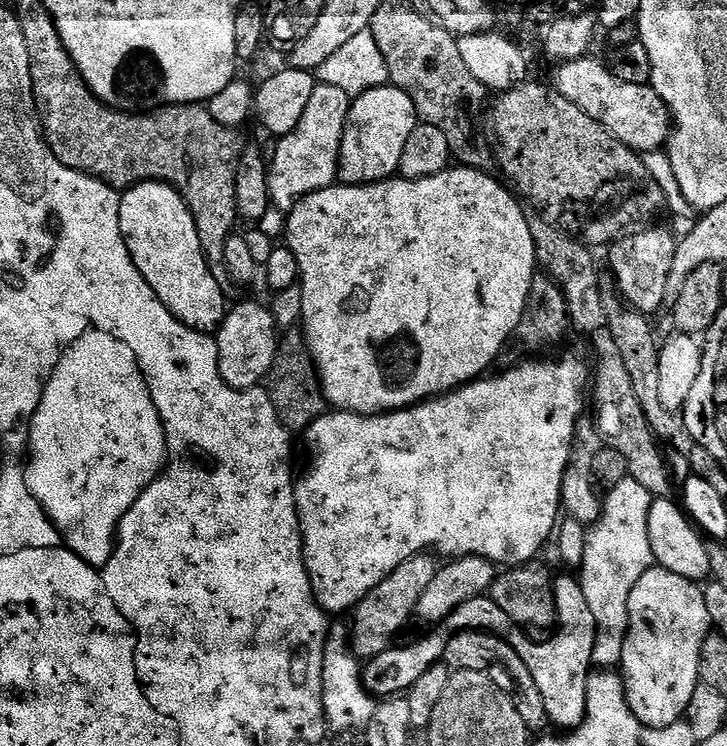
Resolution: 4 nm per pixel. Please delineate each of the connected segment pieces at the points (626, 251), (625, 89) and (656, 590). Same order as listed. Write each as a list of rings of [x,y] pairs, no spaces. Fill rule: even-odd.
[[[644,228],[633,236],[624,236],[611,245],[608,260],[612,263],[611,279],[615,280],[621,296],[627,303],[645,314],[659,310],[664,298],[669,297],[668,279],[670,266],[674,262],[677,237],[664,228]]]
[[[593,58],[570,60],[559,65],[554,87],[578,110],[586,110],[594,122],[602,125],[632,151],[641,154],[661,151],[674,131],[674,121],[662,98],[647,84],[631,84],[614,78],[603,63]]]
[[[653,566],[646,570],[646,574],[642,574],[642,578],[638,578],[637,585],[634,590],[630,590],[630,602],[628,603],[628,637],[624,643],[622,650],[622,658],[620,659],[619,667],[622,669],[622,677],[625,688],[625,698],[629,704],[634,718],[638,722],[645,725],[647,728],[664,728],[672,723],[683,721],[688,715],[688,707],[690,700],[694,696],[700,682],[700,651],[702,650],[702,642],[710,635],[710,625],[708,623],[708,615],[706,614],[706,602],[704,601],[704,593],[701,585],[695,580],[687,580],[678,574],[674,574],[670,570],[659,566]]]

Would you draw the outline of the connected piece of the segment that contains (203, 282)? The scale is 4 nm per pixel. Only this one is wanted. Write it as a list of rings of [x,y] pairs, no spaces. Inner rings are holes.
[[[142,180],[133,188],[127,189],[120,198],[120,229],[122,238],[130,250],[130,258],[134,266],[146,278],[150,290],[158,294],[160,301],[186,326],[190,326],[199,332],[215,333],[220,327],[226,315],[226,303],[224,304],[225,289],[214,278],[210,266],[204,257],[200,235],[196,229],[194,218],[182,198],[182,194],[175,192],[169,184],[163,184],[157,180]]]

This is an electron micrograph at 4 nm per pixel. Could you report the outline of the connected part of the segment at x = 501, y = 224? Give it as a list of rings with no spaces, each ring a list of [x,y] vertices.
[[[452,166],[442,174],[421,180],[393,178],[379,180],[377,184],[337,183],[333,187],[303,196],[287,213],[286,246],[294,258],[298,258],[300,287],[303,290],[302,331],[308,352],[316,362],[316,371],[320,373],[324,397],[333,409],[359,412],[361,416],[375,416],[382,412],[411,408],[413,404],[431,400],[433,396],[443,396],[445,392],[483,377],[491,369],[488,367],[495,362],[496,355],[503,350],[504,343],[513,339],[518,322],[526,310],[532,279],[538,274],[536,247],[525,209],[520,209],[521,201],[488,174],[478,168]]]

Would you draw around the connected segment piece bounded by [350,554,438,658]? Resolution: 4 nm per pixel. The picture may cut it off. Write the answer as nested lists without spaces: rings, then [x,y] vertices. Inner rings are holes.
[[[421,554],[410,558],[402,566],[398,566],[398,570],[388,576],[381,582],[377,588],[370,590],[370,594],[366,594],[366,598],[357,604],[354,609],[356,617],[350,620],[350,645],[351,651],[360,658],[371,658],[382,654],[387,648],[393,647],[394,640],[392,636],[396,636],[408,624],[408,619],[413,619],[418,602],[422,598],[422,594],[426,591],[426,586],[430,586],[430,582],[434,582],[434,576],[438,569],[438,562],[432,557],[432,554]]]

